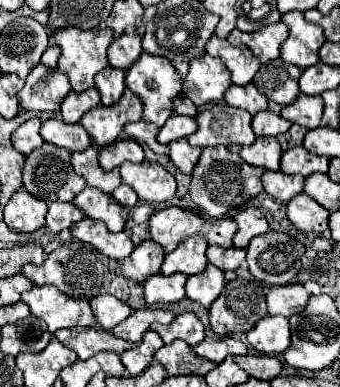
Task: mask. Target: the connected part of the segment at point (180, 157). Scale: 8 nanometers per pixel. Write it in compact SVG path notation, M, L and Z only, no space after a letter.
M178 139L174 143L170 143L170 161L182 171L182 173L192 173L194 165L198 163L202 149L200 147L192 147L186 139Z

